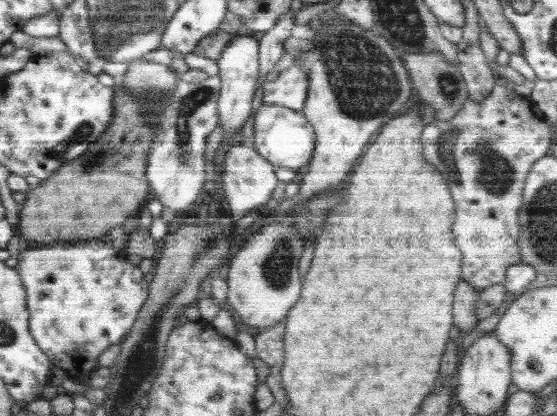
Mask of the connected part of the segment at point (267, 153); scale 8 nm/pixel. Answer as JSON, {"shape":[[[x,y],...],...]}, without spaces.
{"shape":[[[263,104],[255,115],[253,127],[254,149],[268,162],[294,171],[311,162],[312,152],[315,152],[315,130],[301,110],[292,110],[280,104]]]}

